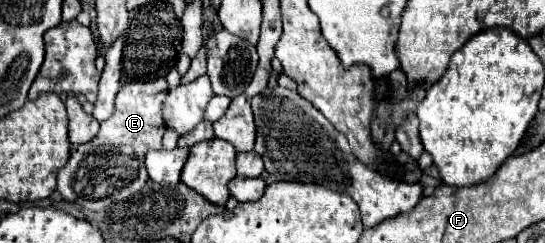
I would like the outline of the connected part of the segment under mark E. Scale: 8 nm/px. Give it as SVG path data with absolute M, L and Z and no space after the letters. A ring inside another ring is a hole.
M154 78L146 82L128 82L120 86L116 94L114 114L100 122L100 132L80 146L72 146L72 156L68 164L58 172L56 190L62 198L82 210L104 210L130 194L136 194L146 182L144 156L152 148L162 148L162 134L166 130L162 120L162 104L168 94L166 78ZM122 150L132 150L132 166L126 166ZM130 172L134 174L130 176Z

